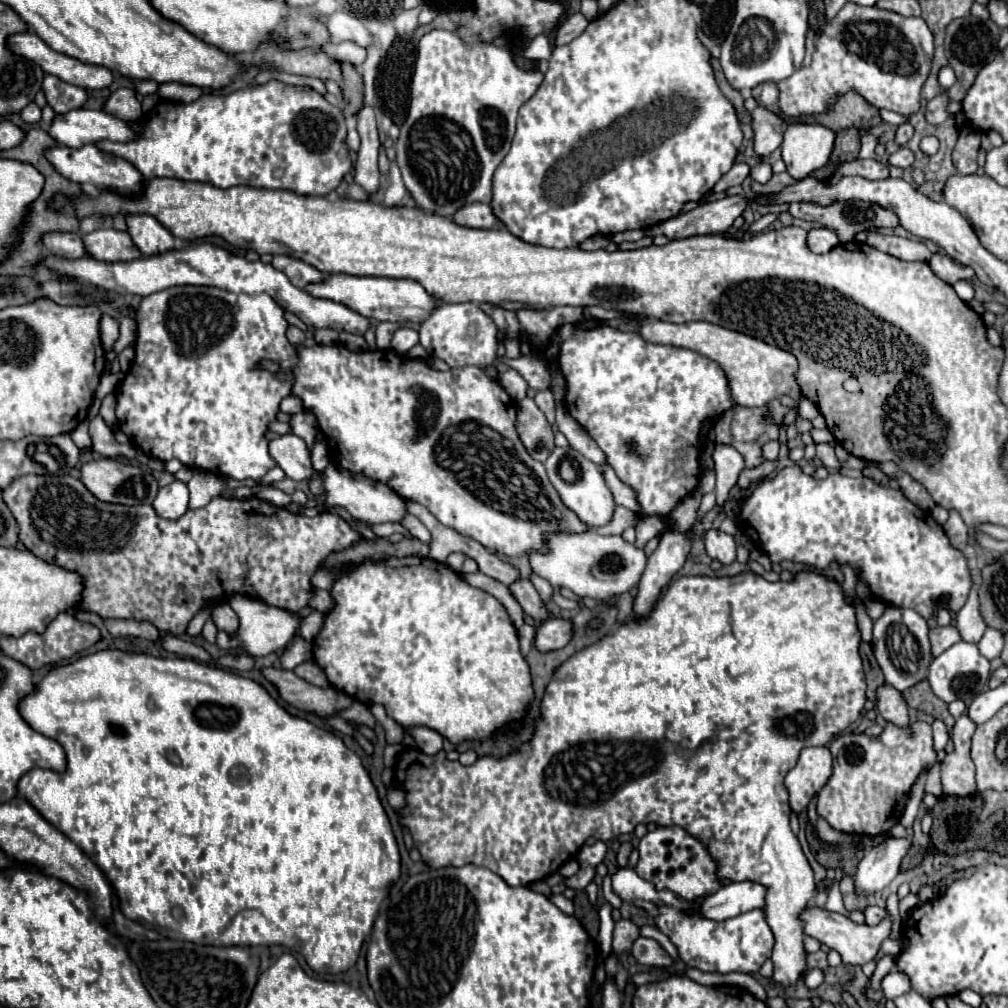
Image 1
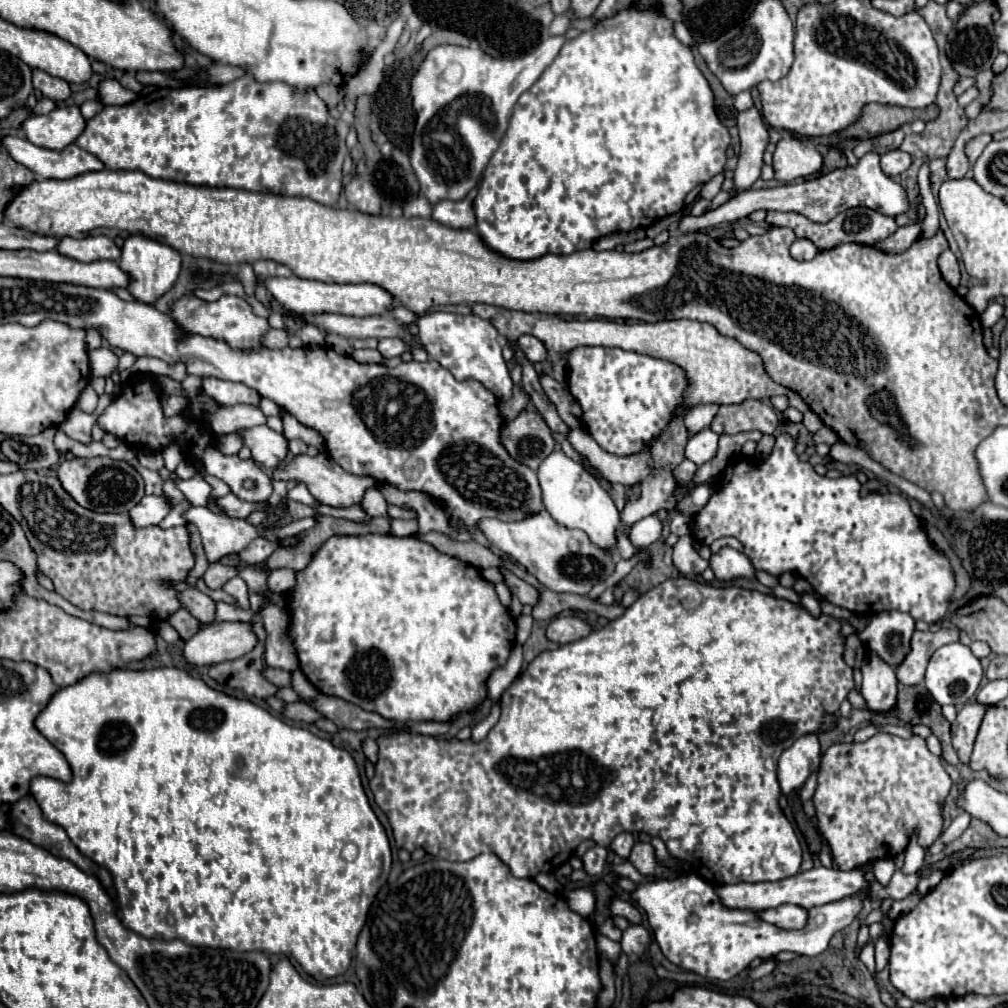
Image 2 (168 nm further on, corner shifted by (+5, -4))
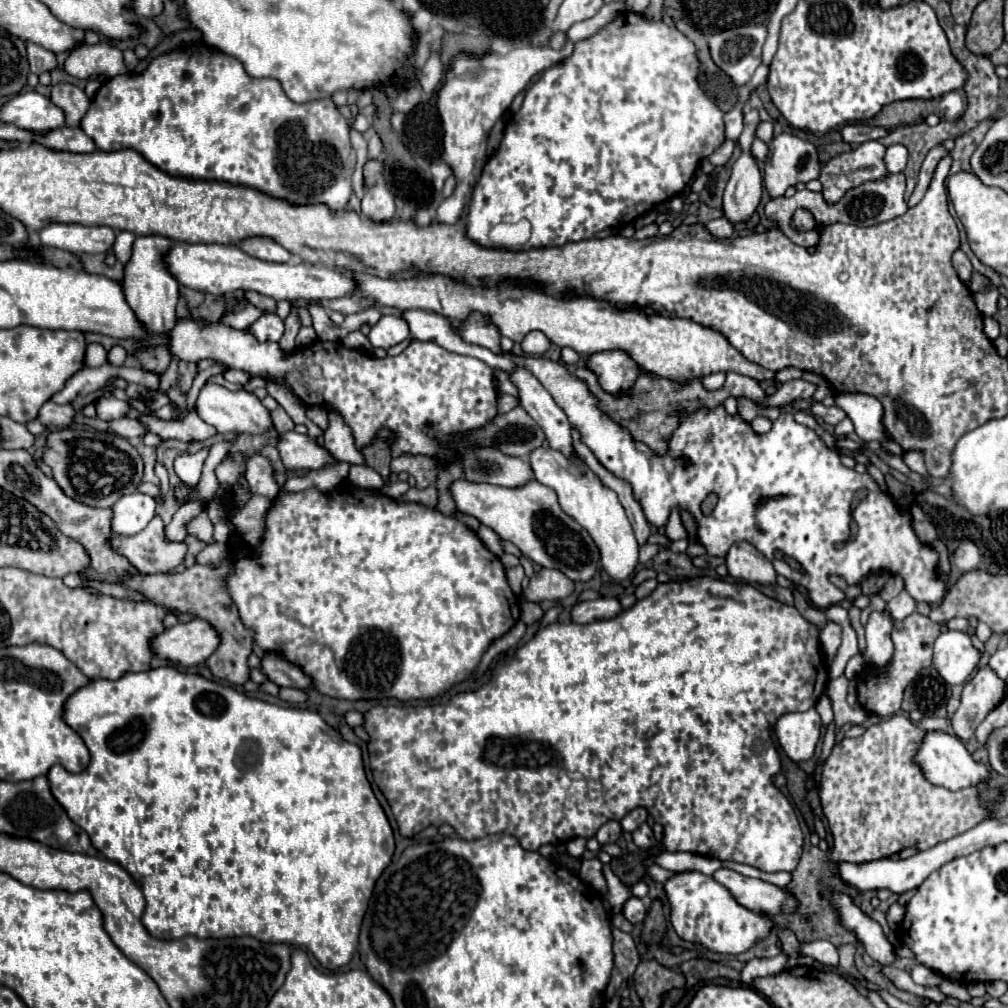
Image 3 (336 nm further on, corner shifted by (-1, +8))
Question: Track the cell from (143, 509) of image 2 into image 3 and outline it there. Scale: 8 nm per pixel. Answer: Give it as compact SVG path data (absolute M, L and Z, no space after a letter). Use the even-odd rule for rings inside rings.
M132 493L128 497L122 497L114 509L112 529L118 535L136 535L140 533L156 515L156 499L144 493Z

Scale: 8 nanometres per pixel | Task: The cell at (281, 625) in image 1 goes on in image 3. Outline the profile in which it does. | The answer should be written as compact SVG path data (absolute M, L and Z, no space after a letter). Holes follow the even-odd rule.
M194 619L190 623L178 623L166 629L152 641L158 657L176 661L184 667L206 661L220 645L220 633L210 621Z

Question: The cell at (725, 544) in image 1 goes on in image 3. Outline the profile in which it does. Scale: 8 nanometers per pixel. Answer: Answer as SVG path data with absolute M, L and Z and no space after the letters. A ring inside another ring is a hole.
M738 541L730 547L726 555L728 575L734 579L742 579L746 583L768 585L776 581L776 571L772 563L748 541Z

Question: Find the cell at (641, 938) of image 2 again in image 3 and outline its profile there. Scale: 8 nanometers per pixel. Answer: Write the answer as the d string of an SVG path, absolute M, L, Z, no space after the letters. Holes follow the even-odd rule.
M630 897L624 905L624 917L630 921L630 923L642 923L644 917L646 917L646 905L642 899L636 899L636 897Z

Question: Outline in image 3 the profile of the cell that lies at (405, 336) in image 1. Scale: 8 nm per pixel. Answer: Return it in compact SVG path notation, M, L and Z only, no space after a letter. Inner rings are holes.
M382 315L380 321L370 329L370 335L368 335L370 343L382 349L390 349L408 337L410 337L408 325L398 315Z

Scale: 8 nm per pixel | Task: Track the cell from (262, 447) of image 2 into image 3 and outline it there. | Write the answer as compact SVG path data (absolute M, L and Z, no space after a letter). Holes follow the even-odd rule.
M206 383L196 399L196 411L198 415L216 427L218 433L226 435L226 433L248 433L248 435L264 435L270 433L270 429L274 427L272 415L270 411L262 405L262 401L258 401L258 397L254 397L252 393L246 391L230 391L226 387L220 385L212 385Z

